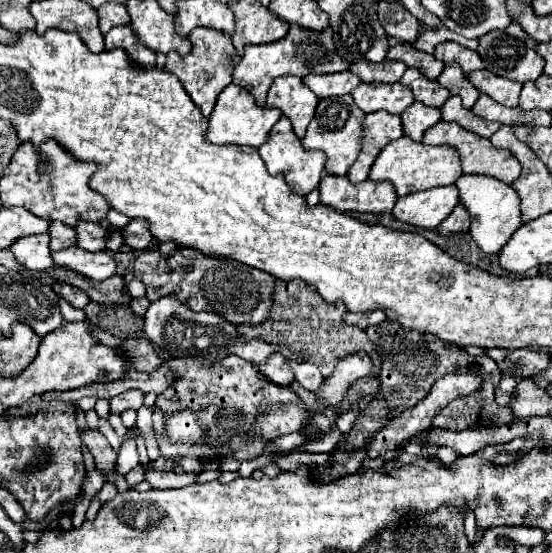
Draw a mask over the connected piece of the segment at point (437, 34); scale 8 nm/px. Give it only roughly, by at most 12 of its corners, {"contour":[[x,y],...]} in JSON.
{"contour":[[448,27],[426,29],[414,47],[434,53],[436,45],[456,41],[462,47],[478,49],[478,39],[464,39]]}

